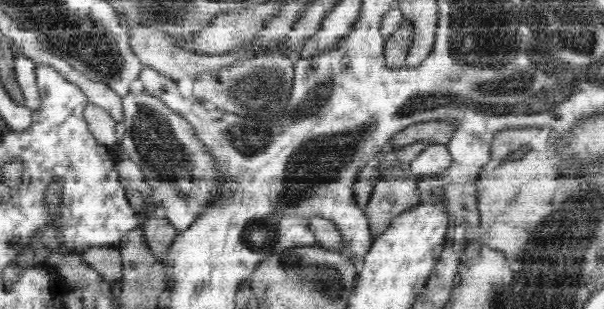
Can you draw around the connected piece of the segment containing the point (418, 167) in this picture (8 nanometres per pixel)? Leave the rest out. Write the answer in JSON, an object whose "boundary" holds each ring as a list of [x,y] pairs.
{"boundary":[[[431,143],[427,145],[411,162],[410,177],[428,179],[430,176],[442,173],[451,164],[452,158],[446,145]]]}

